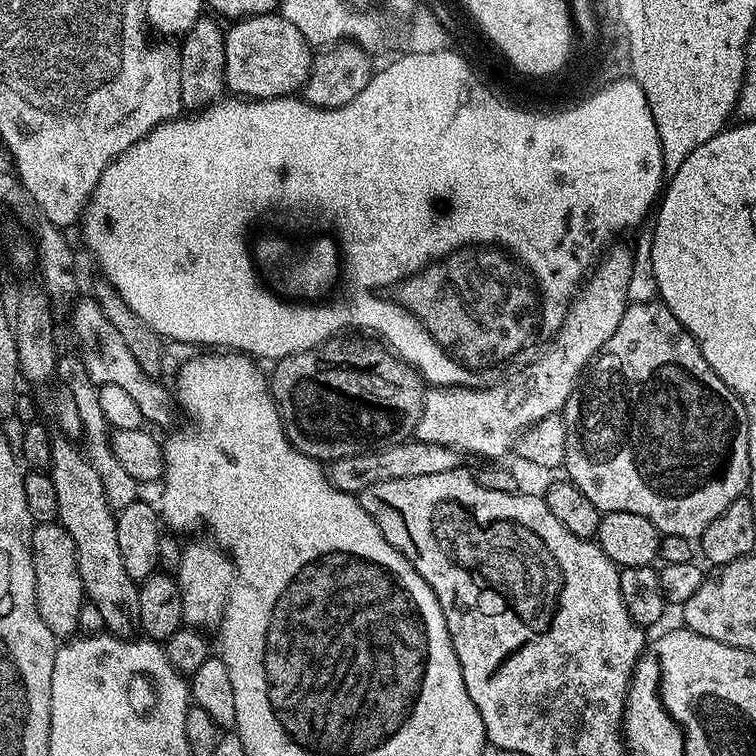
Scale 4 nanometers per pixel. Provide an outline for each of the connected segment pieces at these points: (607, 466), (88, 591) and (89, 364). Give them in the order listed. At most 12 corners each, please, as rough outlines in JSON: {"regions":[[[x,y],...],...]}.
{"regions":[[[629,303],[564,403],[601,514],[695,541],[748,491],[731,390]],[[53,435],[58,523],[74,538],[87,603],[131,637],[140,590],[85,453]],[[91,298],[72,312],[83,371],[119,386],[152,424],[174,396],[147,376]]]}

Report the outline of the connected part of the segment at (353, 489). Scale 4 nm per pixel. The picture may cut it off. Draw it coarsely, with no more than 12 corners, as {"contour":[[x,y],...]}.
{"contour":[[412,438],[331,461],[326,479],[359,494],[374,482],[461,467],[461,453]]}

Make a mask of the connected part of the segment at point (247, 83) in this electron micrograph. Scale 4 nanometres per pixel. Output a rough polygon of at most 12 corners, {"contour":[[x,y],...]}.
{"contour":[[280,14],[237,19],[224,82],[272,100],[308,78],[313,49]]}

